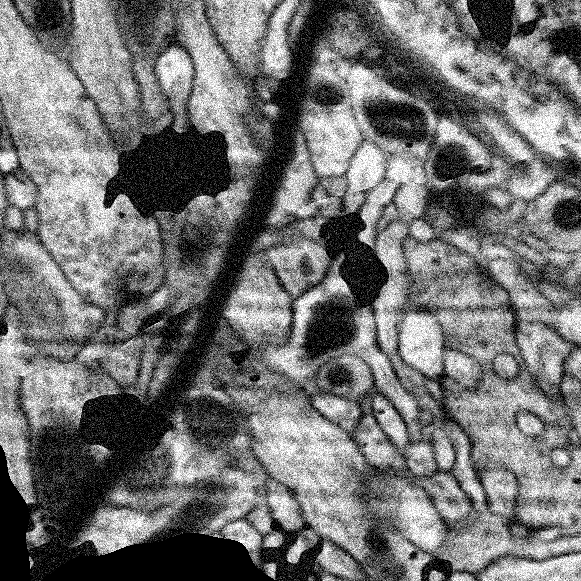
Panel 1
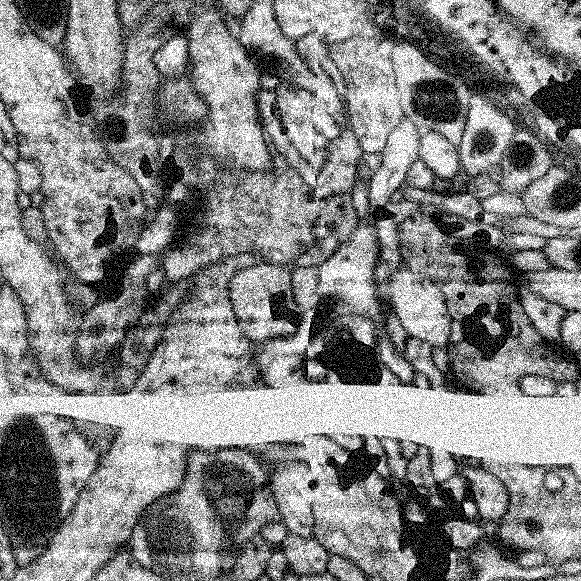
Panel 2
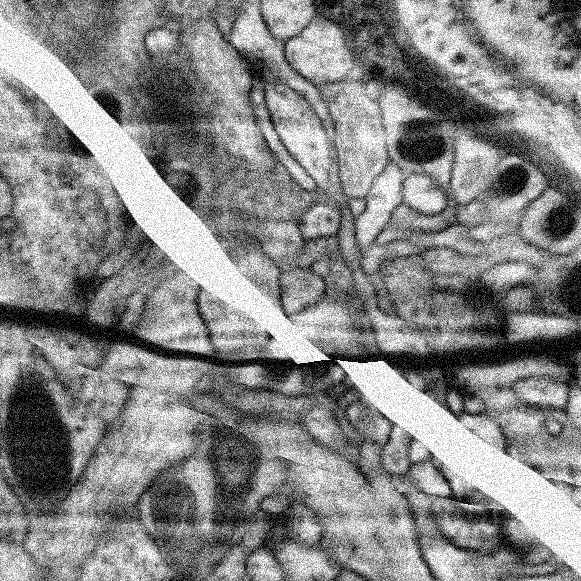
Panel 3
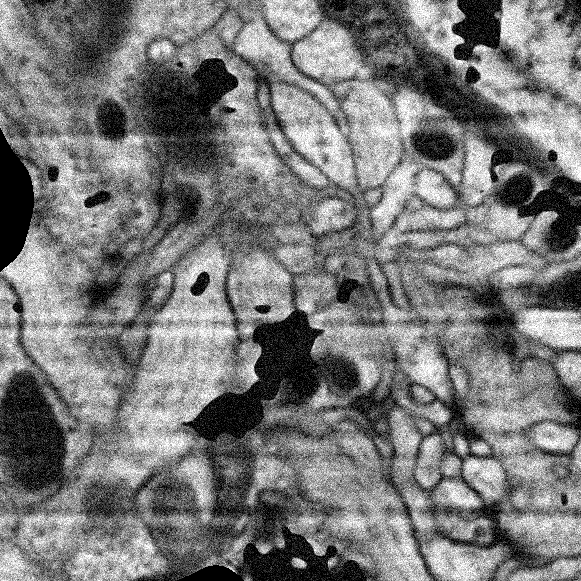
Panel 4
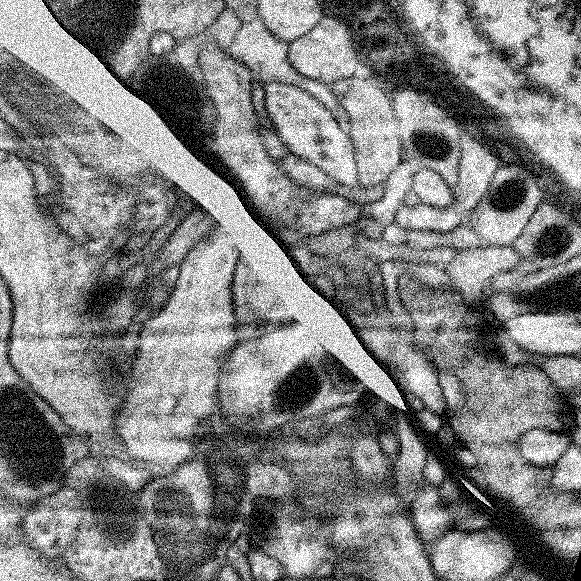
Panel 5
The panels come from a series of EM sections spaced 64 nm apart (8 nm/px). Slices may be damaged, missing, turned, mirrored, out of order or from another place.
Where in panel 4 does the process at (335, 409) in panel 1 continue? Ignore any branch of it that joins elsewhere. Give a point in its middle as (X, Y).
(359, 447)

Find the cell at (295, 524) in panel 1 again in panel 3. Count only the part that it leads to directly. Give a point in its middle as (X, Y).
(305, 525)

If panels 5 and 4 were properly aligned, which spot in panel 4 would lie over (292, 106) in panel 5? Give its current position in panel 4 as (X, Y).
(296, 105)

